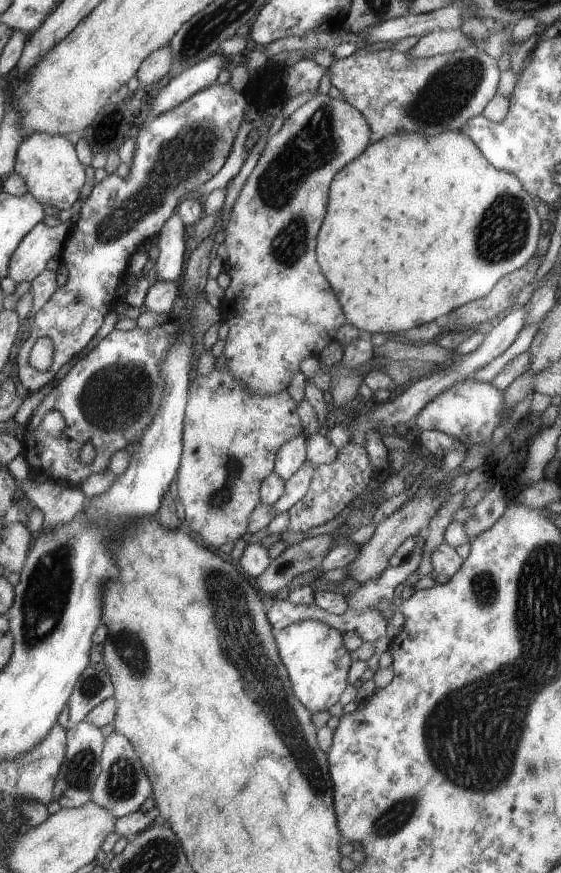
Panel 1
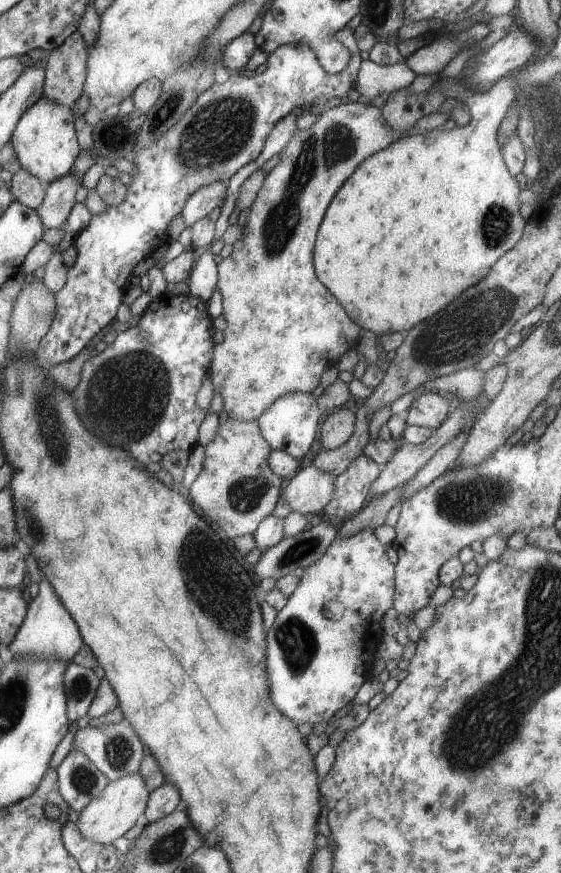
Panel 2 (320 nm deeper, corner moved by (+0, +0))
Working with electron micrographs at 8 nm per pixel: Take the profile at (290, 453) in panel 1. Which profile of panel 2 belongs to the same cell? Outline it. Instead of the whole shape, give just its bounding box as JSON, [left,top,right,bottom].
[257,392,322,460]

